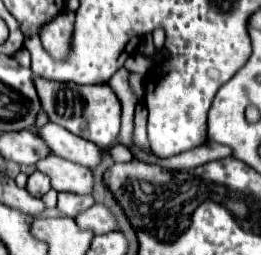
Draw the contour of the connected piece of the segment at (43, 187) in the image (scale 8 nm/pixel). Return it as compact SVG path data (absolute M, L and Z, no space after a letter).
M34 171L34 173L28 177L26 191L32 193L32 197L42 197L48 189L50 189L50 179L48 179L44 173Z

